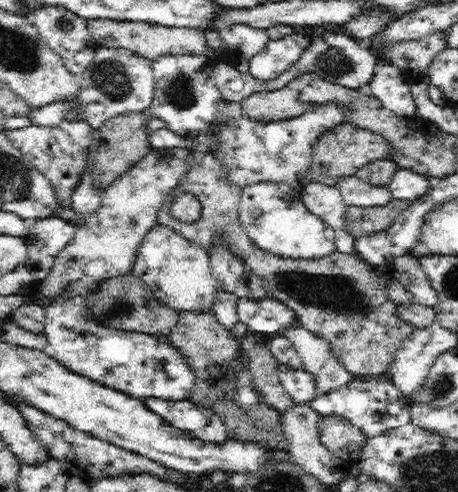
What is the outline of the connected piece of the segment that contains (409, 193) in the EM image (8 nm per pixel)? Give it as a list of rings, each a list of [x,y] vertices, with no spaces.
[[[397,169],[387,187],[390,189],[392,198],[397,200],[408,200],[409,203],[421,198],[433,180],[427,175],[416,173],[409,169]]]

